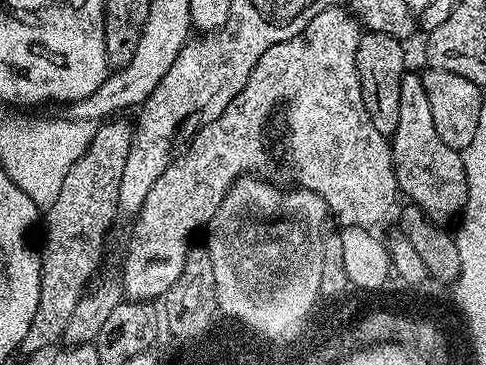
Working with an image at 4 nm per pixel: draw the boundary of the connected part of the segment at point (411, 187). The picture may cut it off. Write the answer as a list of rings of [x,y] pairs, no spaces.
[[[414,71],[406,72],[400,85],[400,123],[396,125],[393,137],[389,138],[390,154],[394,160],[392,174],[398,180],[401,196],[419,205],[433,221],[453,222],[466,208],[468,179],[464,171],[462,154],[448,147],[436,131],[432,119],[432,107],[424,91],[421,76]]]

